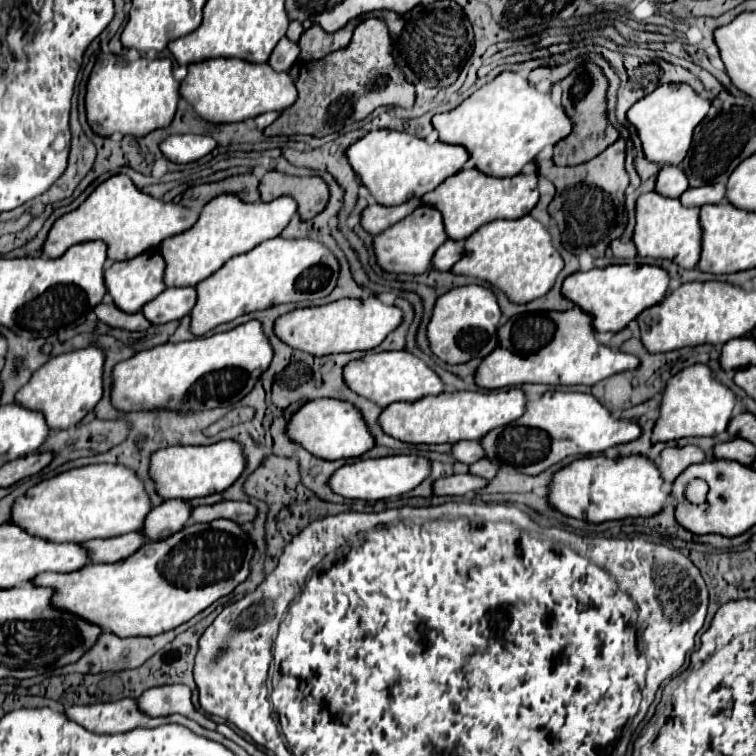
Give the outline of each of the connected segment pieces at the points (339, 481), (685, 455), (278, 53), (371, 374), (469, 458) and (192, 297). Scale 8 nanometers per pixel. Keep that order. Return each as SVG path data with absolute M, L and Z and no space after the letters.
M394 455L394 457L382 457L382 459L362 459L352 465L344 465L334 473L334 479L330 479L330 487L334 493L348 497L348 499L364 499L364 501L380 501L404 495L412 489L416 489L424 479L428 479L432 473L432 463L426 457L418 455Z
M686 445L686 447L666 447L662 451L662 461L660 461L660 471L664 479L666 491L672 489L674 479L690 465L706 461L706 453L696 447L696 445Z
M282 37L282 41L274 47L268 63L274 67L274 71L288 71L296 63L298 55L300 55L298 43L290 41L288 37Z
M384 351L384 353L366 353L362 359L356 359L346 365L346 383L358 395L386 407L396 401L416 401L426 395L440 395L444 391L444 381L416 355L408 351Z
M462 441L462 443L456 443L454 449L452 449L452 455L462 461L462 463L476 463L480 459L486 457L486 451L482 447L480 441Z
M170 287L158 295L158 299L152 299L144 307L144 315L154 323L168 323L182 319L184 315L190 315L194 303L196 303L196 287Z

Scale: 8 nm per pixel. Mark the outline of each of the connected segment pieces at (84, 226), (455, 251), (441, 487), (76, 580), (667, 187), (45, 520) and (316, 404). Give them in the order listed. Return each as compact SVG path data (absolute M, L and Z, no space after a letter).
M120 173L100 183L76 211L62 215L54 223L44 243L44 255L62 257L76 243L100 239L108 245L110 261L126 261L148 249L158 247L164 239L190 229L198 221L198 217L200 217L198 213L182 205L164 203L162 199L146 195L132 183L128 175Z
M448 239L434 255L434 263L432 267L438 271L450 271L454 267L454 263L460 261L460 257L464 255L464 241L452 241Z
M452 475L434 483L434 495L466 495L484 489L486 485L488 481L478 475Z
M216 519L210 523L190 523L186 529L170 535L162 541L150 541L142 551L130 555L118 563L90 563L72 573L46 573L34 579L34 585L54 587L58 591L58 607L74 611L90 623L98 623L102 629L114 631L114 635L160 635L178 625L190 621L194 615L210 607L220 597L232 593L236 585L248 579L250 561L254 557L254 543L240 523L230 519Z
M664 165L658 173L656 191L666 197L680 197L688 189L688 177L678 165Z
M102 463L64 471L28 489L26 495L18 497L14 503L12 523L52 541L84 543L90 539L118 537L138 531L144 527L150 511L152 501L138 473L126 465Z
M314 399L306 403L302 411L290 419L288 435L290 439L298 439L298 443L302 443L302 447L306 447L306 451L312 455L328 461L360 457L376 445L376 439L370 433L362 411L356 405L340 399Z

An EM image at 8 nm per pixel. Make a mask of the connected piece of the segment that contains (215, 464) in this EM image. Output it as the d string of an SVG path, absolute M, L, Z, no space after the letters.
M218 441L208 447L166 447L150 457L150 473L164 499L196 499L226 491L246 469L246 453L236 441Z

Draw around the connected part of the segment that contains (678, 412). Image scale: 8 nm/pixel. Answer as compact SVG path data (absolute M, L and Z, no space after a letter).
M692 365L676 373L666 389L660 403L660 417L656 421L652 439L654 441L678 441L682 437L706 437L720 435L728 429L730 413L736 407L736 395L730 387L720 383L708 365Z

